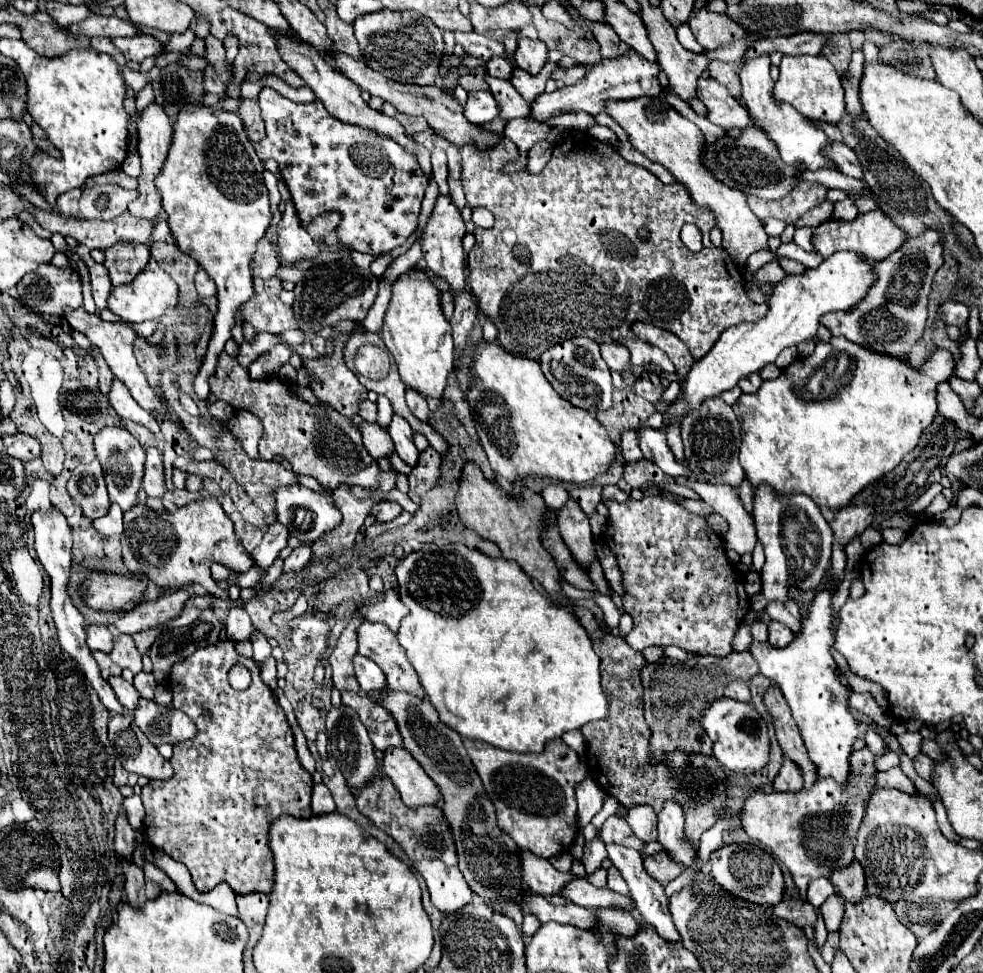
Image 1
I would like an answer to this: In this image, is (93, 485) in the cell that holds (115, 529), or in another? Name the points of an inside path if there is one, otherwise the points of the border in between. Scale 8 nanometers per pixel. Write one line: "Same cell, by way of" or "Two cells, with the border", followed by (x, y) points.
Two cells, with the border (93, 520), (103, 517), (108, 512), (111, 503)

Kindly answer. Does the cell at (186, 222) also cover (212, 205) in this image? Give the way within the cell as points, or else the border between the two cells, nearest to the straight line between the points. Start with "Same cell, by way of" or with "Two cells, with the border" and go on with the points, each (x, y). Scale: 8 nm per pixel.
Same cell, by way of (195, 206)

